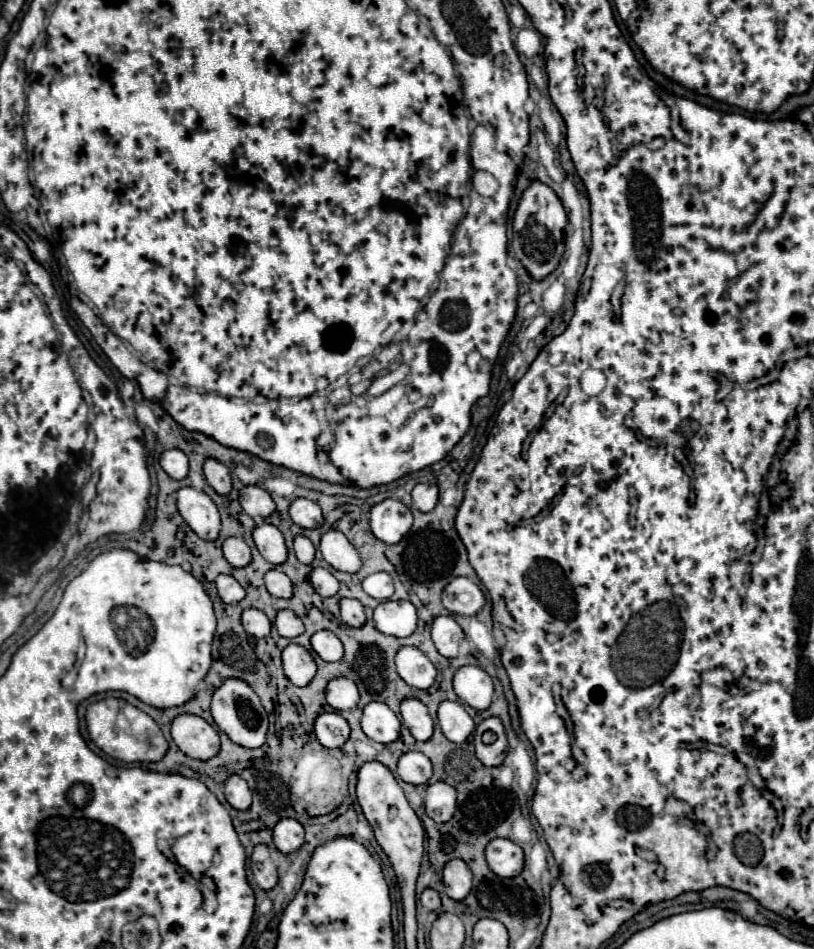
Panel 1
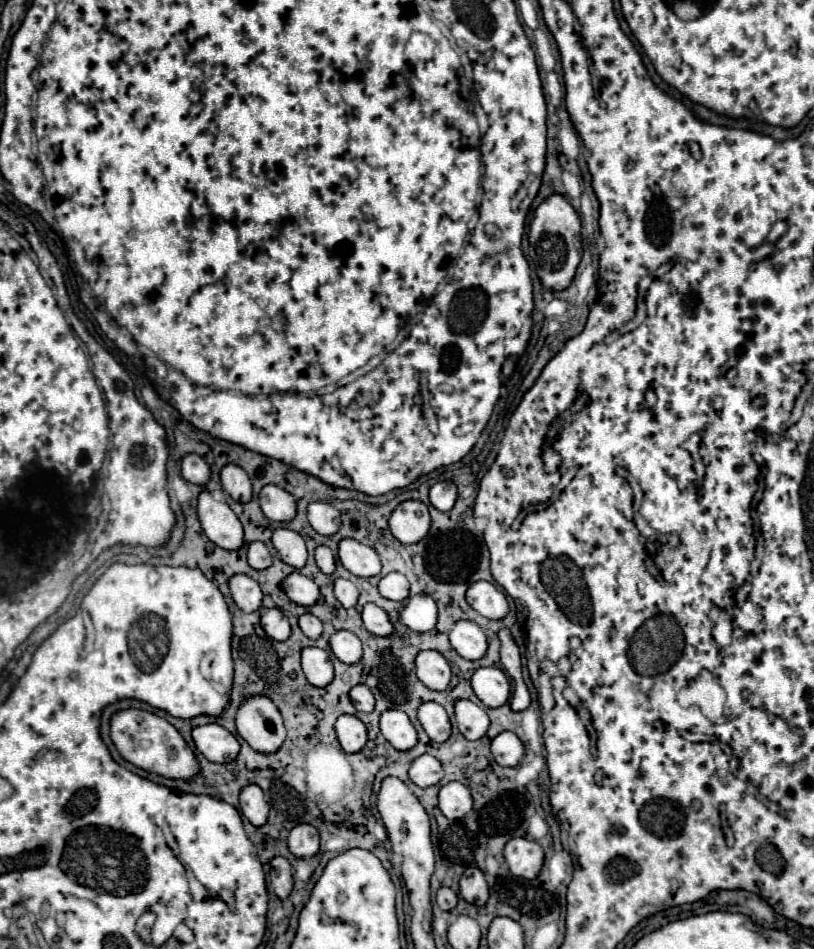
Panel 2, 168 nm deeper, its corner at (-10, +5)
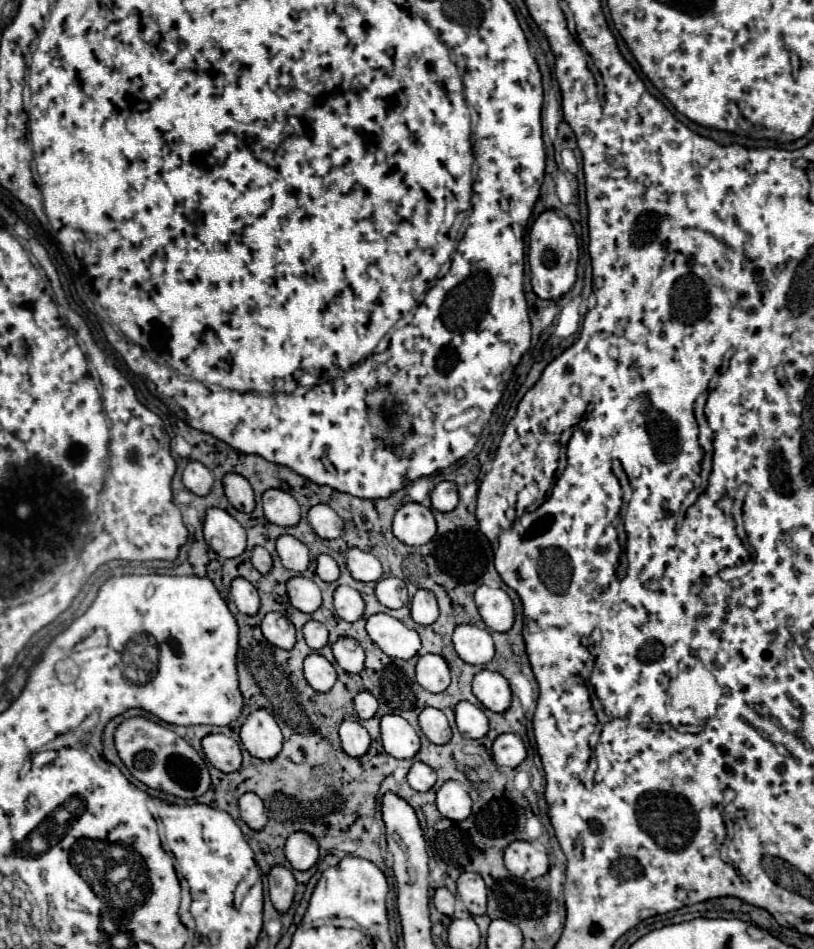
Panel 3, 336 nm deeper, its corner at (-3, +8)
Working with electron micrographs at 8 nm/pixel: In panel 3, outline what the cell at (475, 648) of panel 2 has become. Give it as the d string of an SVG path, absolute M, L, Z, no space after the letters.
M476 625L456 627L452 641L458 655L470 665L486 665L494 657L492 635Z

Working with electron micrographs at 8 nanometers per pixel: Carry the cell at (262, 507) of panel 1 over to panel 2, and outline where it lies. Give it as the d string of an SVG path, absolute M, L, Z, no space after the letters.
M267 484L259 492L259 504L263 514L275 522L287 522L295 516L295 498L281 486Z

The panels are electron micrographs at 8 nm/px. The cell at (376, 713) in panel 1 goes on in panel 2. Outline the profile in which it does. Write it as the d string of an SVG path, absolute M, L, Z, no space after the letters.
M389 708L381 714L381 734L387 742L397 750L409 750L417 742L417 732L409 720L409 716L397 708Z

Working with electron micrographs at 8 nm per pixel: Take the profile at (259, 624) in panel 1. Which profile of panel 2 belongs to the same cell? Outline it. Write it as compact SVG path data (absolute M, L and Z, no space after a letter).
M267 608L261 614L261 626L267 632L267 636L273 640L287 640L291 634L289 620L283 616L279 608Z

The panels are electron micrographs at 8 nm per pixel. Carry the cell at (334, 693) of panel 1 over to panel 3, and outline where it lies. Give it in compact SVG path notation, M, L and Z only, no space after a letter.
M362 691L354 699L354 709L356 709L360 719L372 719L376 715L376 711L378 711L378 701L376 701L376 697L372 693Z

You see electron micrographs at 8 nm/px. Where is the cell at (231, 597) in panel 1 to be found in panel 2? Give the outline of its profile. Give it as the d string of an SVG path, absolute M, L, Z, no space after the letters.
M235 574L229 580L229 590L231 590L231 596L233 596L235 604L243 612L255 612L255 610L259 610L263 594L261 594L259 584L251 576L247 576L247 574Z

